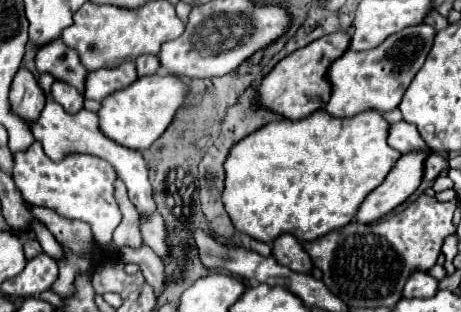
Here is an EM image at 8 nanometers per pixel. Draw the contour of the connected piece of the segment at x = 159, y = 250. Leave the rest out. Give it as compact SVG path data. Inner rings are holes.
M152 215L150 219L142 219L142 239L162 259L170 257L168 231L166 231L166 223L164 223L162 215Z

